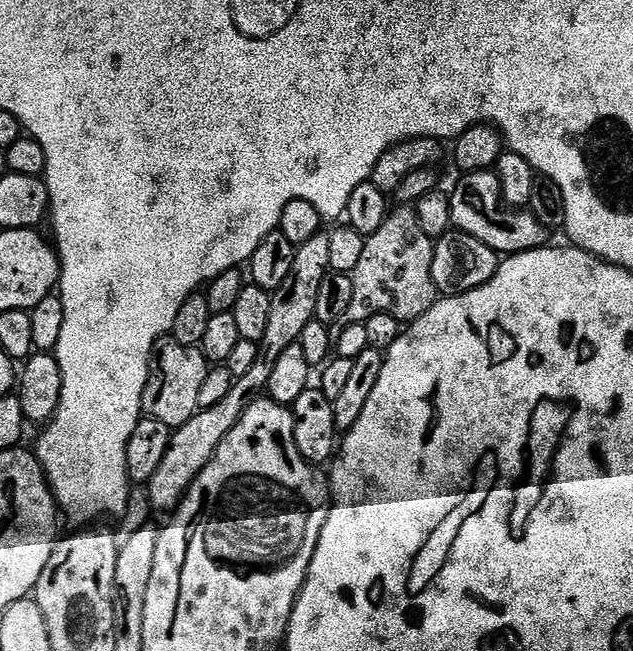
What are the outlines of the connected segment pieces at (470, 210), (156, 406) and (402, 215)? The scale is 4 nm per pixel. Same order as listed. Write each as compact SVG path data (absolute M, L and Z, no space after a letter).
M495 171L466 172L459 179L461 180L450 188L452 222L459 231L470 234L470 238L478 238L478 242L486 242L486 246L490 246L498 254L529 252L549 243L550 229L542 226L542 222L538 222L532 212L505 205Z
M165 334L152 343L152 357L148 359L146 375L144 377L144 397L142 398L142 412L147 419L166 422L166 426L173 430L182 427L196 412L201 411L198 406L198 393L202 390L202 382L206 382L206 374L210 365L199 347L182 346L171 334Z
M393 207L382 226L367 237L366 250L362 250L358 266L350 273L354 282L354 298L343 323L365 324L378 314L392 315L399 322L411 322L426 314L438 299L432 281L433 247L434 241L426 238L422 226L418 226L415 207Z

